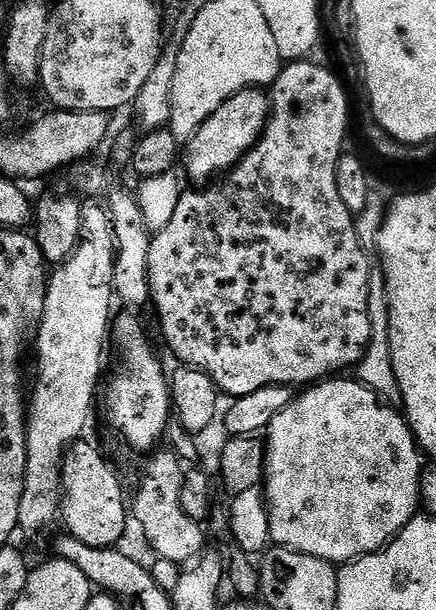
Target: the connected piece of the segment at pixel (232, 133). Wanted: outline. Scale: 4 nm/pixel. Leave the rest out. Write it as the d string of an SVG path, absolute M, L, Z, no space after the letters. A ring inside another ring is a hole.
M263 88L243 89L238 95L226 99L196 134L186 143L182 153L182 169L188 172L192 183L208 183L217 175L237 165L247 153L254 148L264 131L270 112L270 97ZM216 173L216 174L215 174Z

